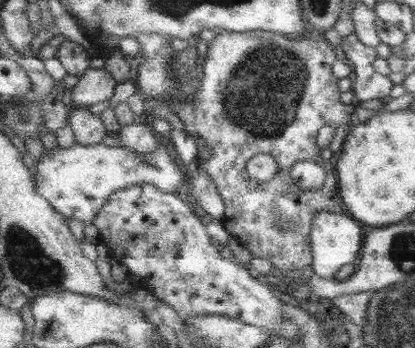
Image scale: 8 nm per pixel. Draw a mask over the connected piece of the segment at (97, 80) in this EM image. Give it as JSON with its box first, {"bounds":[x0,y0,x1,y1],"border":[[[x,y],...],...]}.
{"bounds":[68,70,117,108],"border":[[[89,70],[76,82],[68,101],[75,108],[95,106],[107,102],[115,94],[115,86],[117,82],[108,71]]]}

